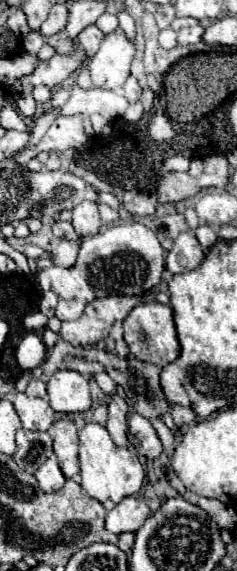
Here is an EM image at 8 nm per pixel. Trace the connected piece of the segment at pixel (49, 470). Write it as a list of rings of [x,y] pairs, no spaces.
[[[50,457],[34,475],[36,475],[40,487],[42,487],[46,493],[54,493],[54,491],[58,491],[58,489],[66,483],[66,477],[64,477],[64,473],[60,471],[60,465],[58,465],[56,457]]]

